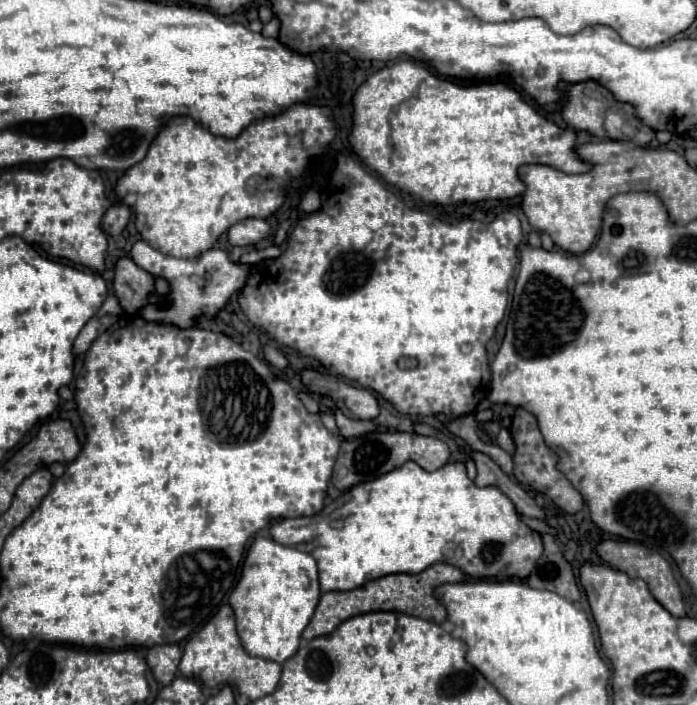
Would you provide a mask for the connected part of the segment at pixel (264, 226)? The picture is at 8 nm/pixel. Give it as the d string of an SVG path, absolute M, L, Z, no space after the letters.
M245 218L229 228L227 236L233 246L249 246L265 240L271 234L271 226L261 218Z

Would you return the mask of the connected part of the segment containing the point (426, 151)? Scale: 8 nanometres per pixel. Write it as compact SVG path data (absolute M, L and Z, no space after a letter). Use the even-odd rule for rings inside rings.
M401 60L401 62L395 62L393 66L381 68L373 76L369 76L361 84L361 88L355 92L353 106L355 106L355 116L353 116L353 130L351 130L349 140L351 140L351 147L354 153L361 158L364 164L367 164L371 168L372 172L377 173L377 175L384 179L387 185L399 190L407 190L409 194L421 198L423 202L433 202L433 204L449 206L449 204L457 204L457 202L509 200L509 198L521 196L525 192L525 188L527 188L525 182L519 178L519 166L523 166L523 164L547 164L547 166L555 166L555 168L559 168L559 170L563 170L567 174L581 174L581 172L589 172L593 168L589 162L585 162L575 152L575 130L571 130L571 128L559 128L555 122L547 120L531 102L527 102L523 98L523 94L519 90L515 90L513 86L509 86L505 82L481 82L481 84L463 86L463 84L457 84L453 80L441 78L437 74L429 74L425 78L425 68L419 62L415 62L415 60Z

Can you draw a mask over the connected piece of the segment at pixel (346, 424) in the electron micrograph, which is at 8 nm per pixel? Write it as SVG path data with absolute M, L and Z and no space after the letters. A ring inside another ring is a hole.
M335 408L333 414L335 414L335 420L337 420L337 428L345 438L377 430L377 424L373 420L349 420L347 416L343 416L343 412L339 408Z

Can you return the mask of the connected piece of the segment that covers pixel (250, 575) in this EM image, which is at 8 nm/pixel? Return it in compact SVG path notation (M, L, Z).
M271 538L253 540L241 580L229 596L239 638L251 656L283 664L297 652L301 634L319 604L321 590L317 578L317 562L311 554L277 544Z

